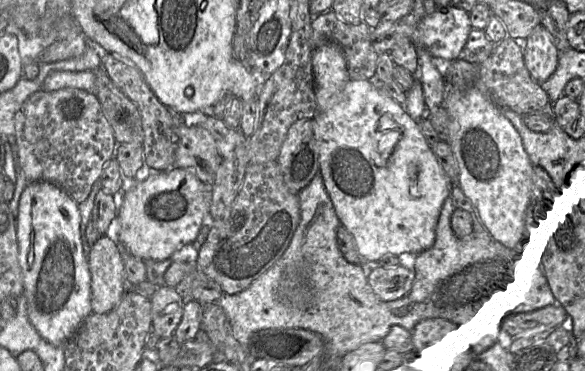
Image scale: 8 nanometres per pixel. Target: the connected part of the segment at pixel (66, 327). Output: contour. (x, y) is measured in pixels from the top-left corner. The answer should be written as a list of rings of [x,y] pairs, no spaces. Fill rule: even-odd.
[[[45,182],[29,183],[22,192],[19,202],[19,213],[16,218],[16,228],[19,247],[19,264],[23,275],[24,296],[27,300],[28,318],[40,336],[55,346],[64,346],[76,333],[81,323],[93,313],[91,306],[91,273],[88,259],[85,257],[83,251],[80,235],[80,221],[81,217],[78,204],[67,193],[57,186]]]

